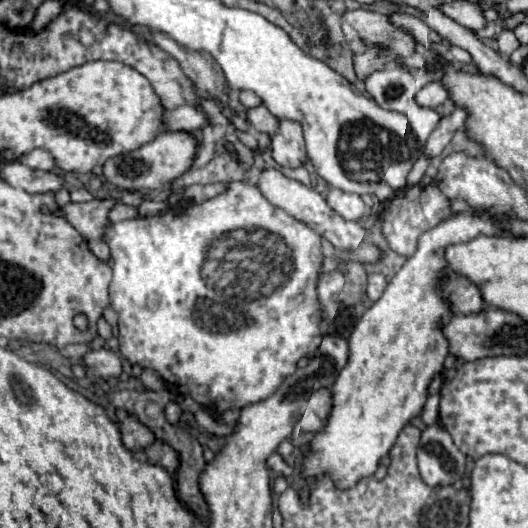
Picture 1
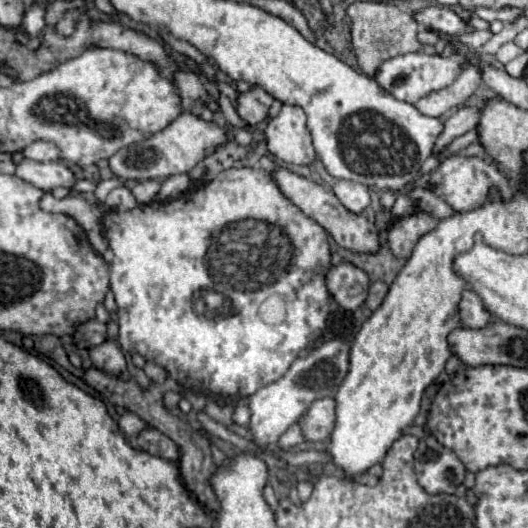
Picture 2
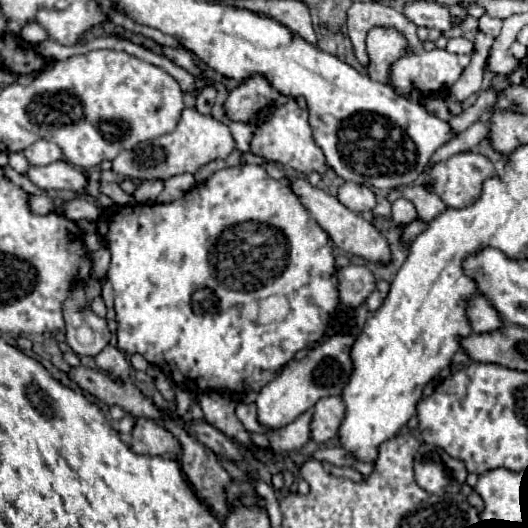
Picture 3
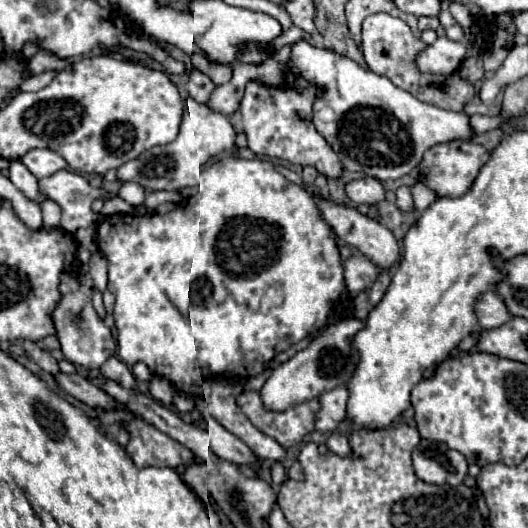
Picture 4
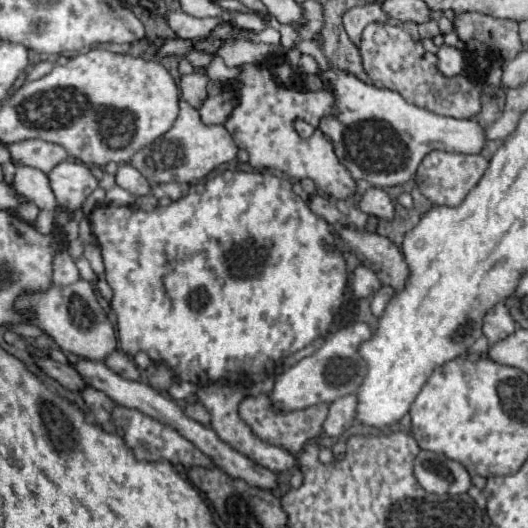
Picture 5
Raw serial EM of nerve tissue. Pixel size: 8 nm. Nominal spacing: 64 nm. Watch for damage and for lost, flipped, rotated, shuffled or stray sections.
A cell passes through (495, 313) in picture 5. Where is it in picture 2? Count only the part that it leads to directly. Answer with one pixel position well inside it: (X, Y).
(472, 311)

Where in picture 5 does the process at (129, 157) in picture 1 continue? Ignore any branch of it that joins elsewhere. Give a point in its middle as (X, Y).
(190, 150)

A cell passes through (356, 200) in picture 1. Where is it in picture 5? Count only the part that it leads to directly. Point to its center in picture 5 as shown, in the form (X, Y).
(376, 202)

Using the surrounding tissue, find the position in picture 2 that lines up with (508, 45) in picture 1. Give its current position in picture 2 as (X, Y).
(506, 55)

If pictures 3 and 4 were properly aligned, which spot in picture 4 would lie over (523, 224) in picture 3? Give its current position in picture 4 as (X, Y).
(522, 215)

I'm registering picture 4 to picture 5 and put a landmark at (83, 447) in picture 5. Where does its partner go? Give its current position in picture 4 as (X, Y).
(84, 456)

